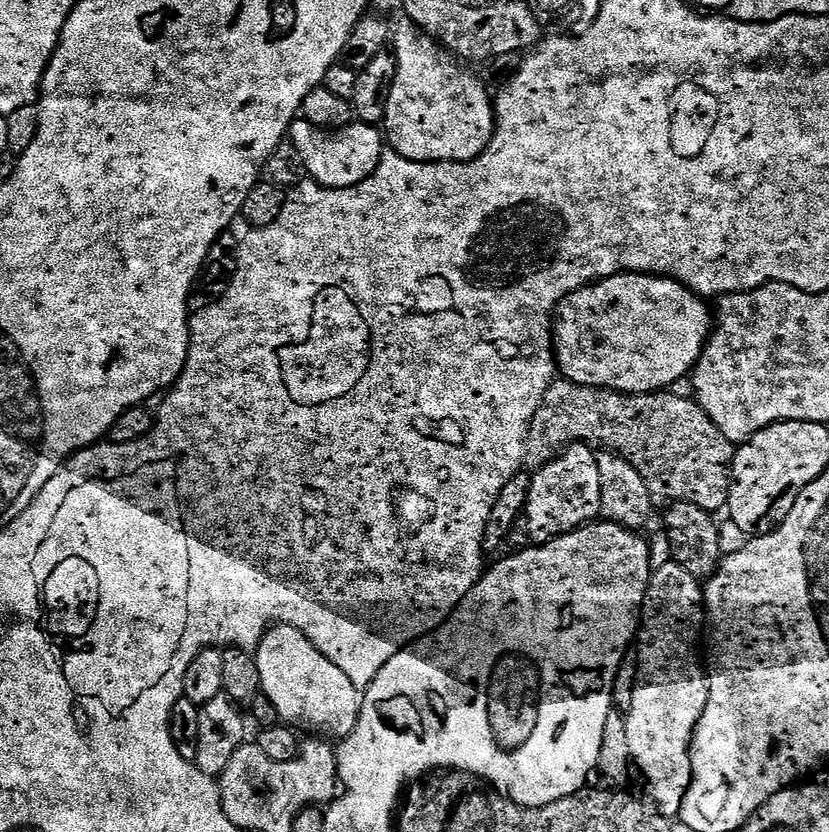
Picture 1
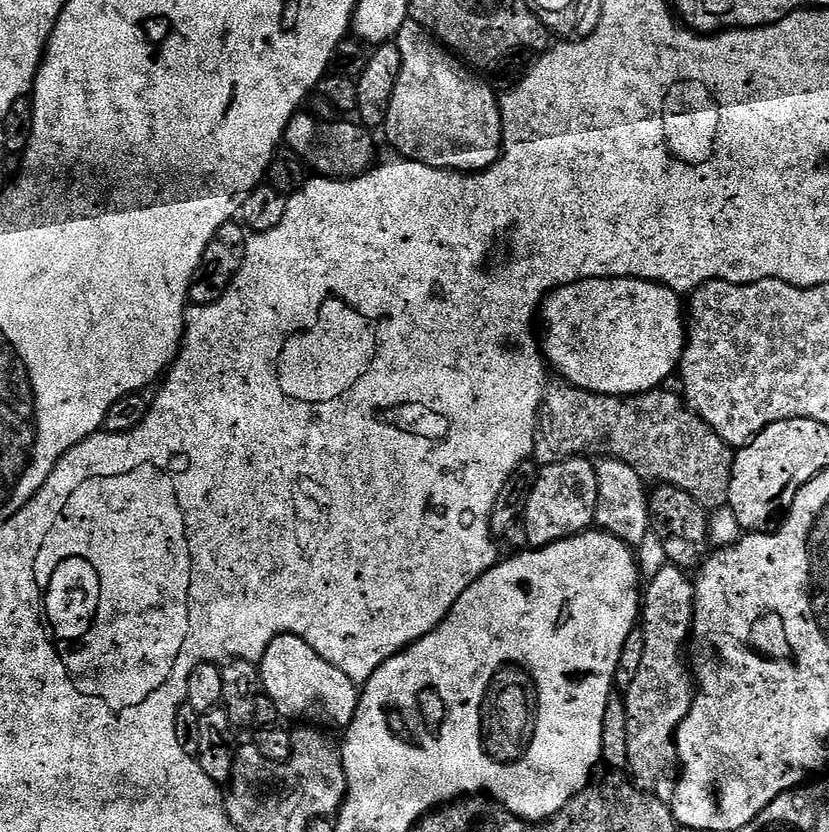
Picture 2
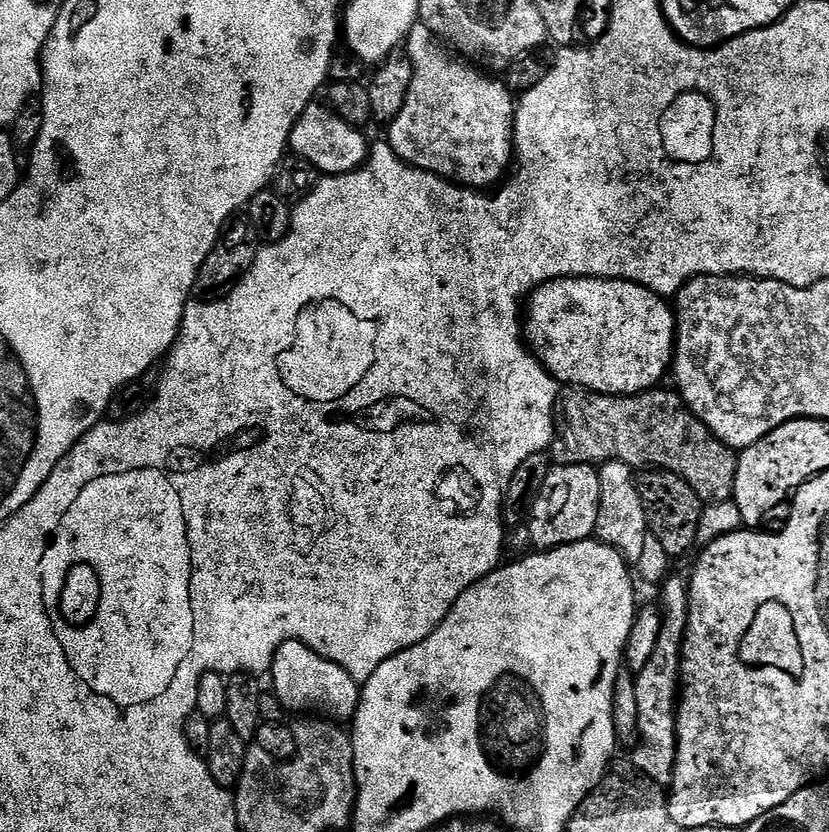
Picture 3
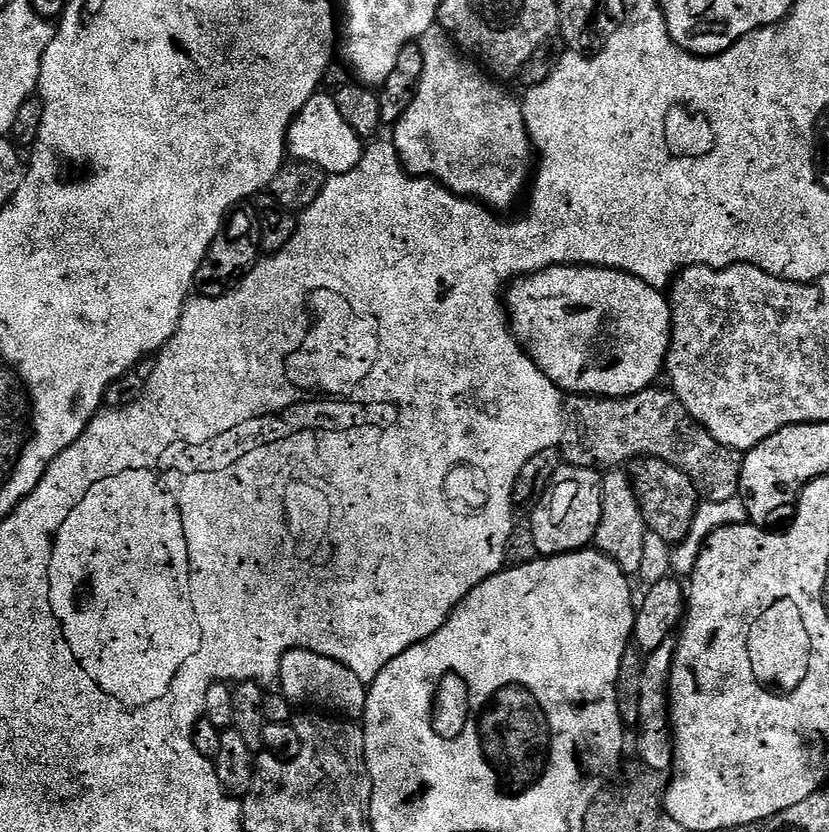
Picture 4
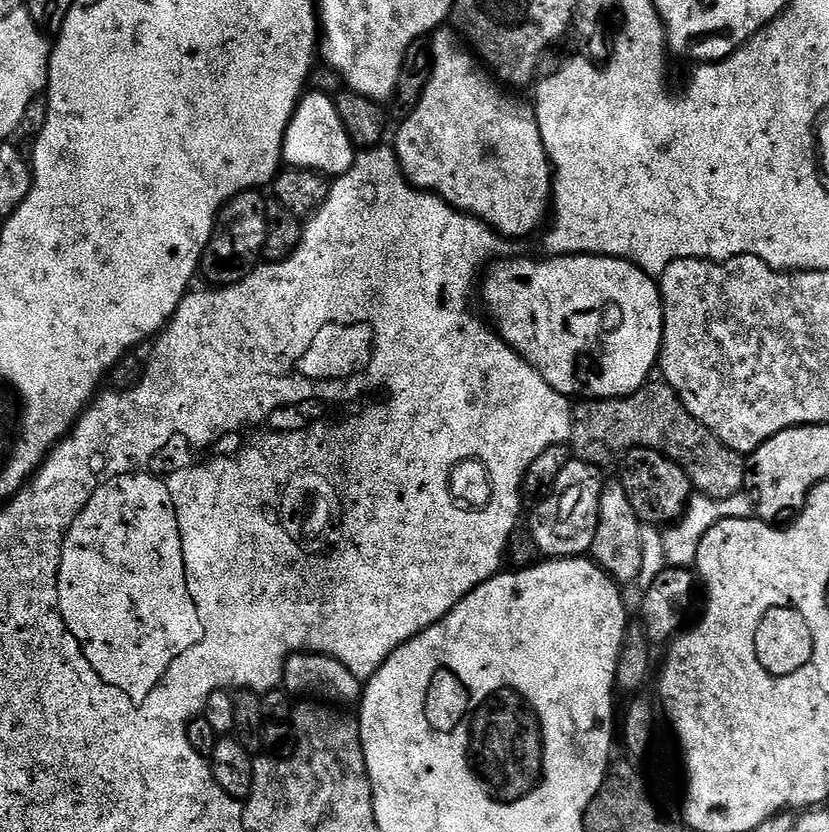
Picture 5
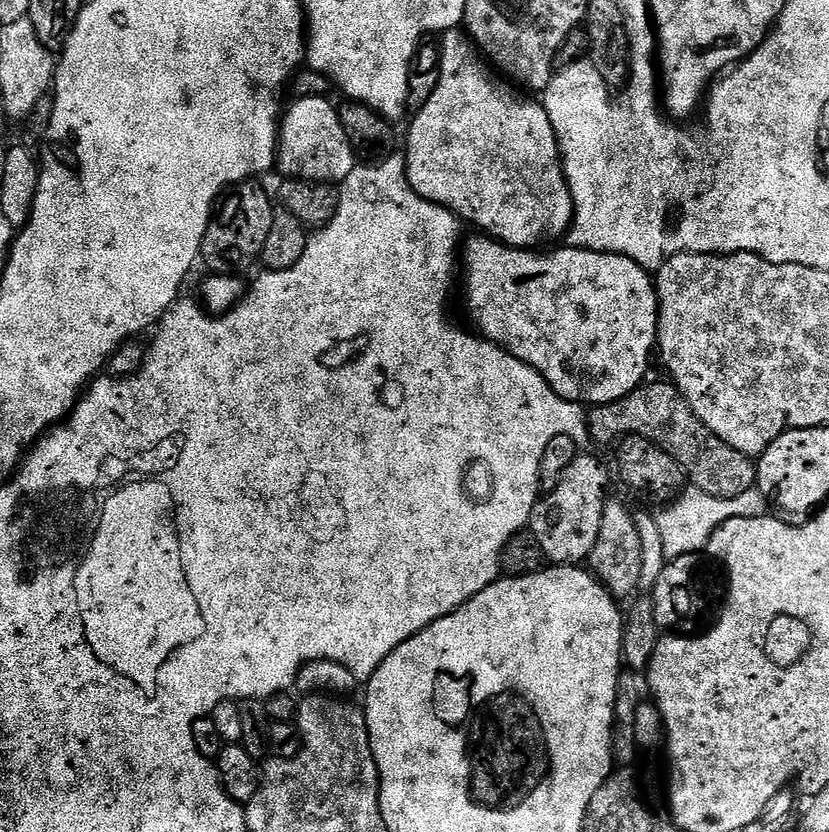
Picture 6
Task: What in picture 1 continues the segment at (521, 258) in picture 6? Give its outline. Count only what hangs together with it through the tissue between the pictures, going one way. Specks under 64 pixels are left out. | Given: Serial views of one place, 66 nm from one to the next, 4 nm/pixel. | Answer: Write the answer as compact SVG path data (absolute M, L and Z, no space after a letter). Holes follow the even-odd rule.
M622 272L619 276L608 276L605 280L597 280L595 284L587 284L571 292L562 302L556 305L554 313L554 327L552 330L552 343L556 354L556 366L559 375L565 380L573 380L576 384L590 386L591 388L609 388L612 392L658 392L666 390L672 382L689 375L695 368L698 358L708 341L708 333L714 327L713 317L703 299L691 292L684 284L670 280L666 276L649 276L638 272Z

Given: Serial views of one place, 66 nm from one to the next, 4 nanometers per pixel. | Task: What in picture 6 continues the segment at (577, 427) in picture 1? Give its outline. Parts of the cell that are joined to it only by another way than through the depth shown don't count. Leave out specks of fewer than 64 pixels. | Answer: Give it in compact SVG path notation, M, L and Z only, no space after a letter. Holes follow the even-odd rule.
M648 382L634 389L630 394L626 394L626 398L614 401L613 404L593 407L586 416L586 432L600 444L614 443L615 445L630 436L640 436L644 440L649 440L661 453L664 452L663 455L667 459L678 462L678 466L690 481L691 487L706 490L706 494L714 494L714 498L738 498L738 494L746 494L746 490L756 487L756 465L753 457L734 450L734 446L726 446L722 438L715 436L698 419L694 410L690 410L690 406L684 401L684 395L671 382L665 382L665 384Z

